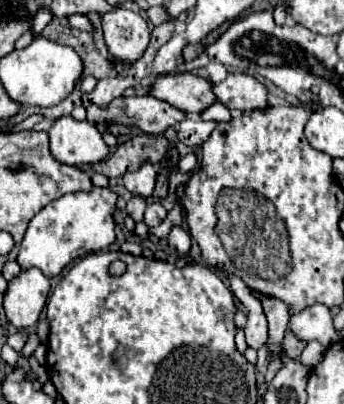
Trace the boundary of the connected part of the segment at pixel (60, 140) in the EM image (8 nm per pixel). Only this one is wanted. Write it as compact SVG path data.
M71 115L59 117L49 131L51 153L67 165L93 165L109 155L103 135L89 121L75 121Z

